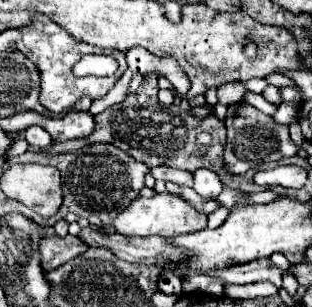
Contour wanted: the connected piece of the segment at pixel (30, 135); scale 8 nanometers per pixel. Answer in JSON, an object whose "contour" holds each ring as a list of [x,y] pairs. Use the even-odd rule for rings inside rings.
{"contour":[[[29,127],[29,129],[25,131],[25,141],[27,141],[33,149],[47,149],[47,147],[53,143],[51,135],[49,135],[47,131],[43,131],[41,127]]]}

